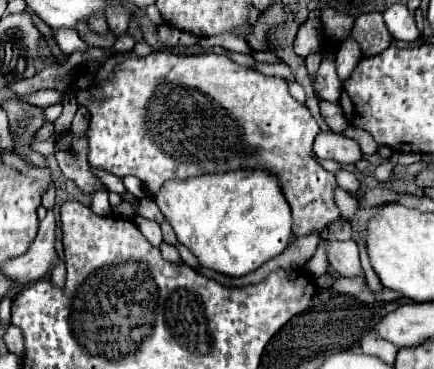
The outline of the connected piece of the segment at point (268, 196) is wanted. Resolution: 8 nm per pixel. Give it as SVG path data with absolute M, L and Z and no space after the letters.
M236 170L228 174L204 174L188 180L166 182L162 190L154 196L154 200L168 224L174 228L178 242L184 244L198 258L200 266L232 278L246 276L268 260L276 258L286 250L286 246L294 238L290 206L286 204L286 198L280 192L276 176L264 170Z

